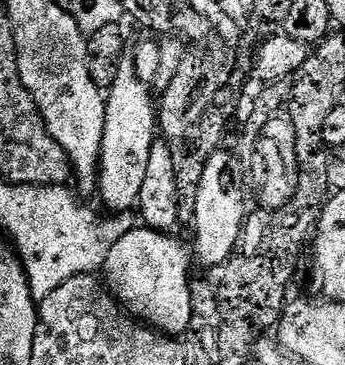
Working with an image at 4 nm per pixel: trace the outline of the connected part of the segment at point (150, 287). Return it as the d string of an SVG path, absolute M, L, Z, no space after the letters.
M137 226L112 247L103 267L103 280L128 315L170 338L181 338L191 322L191 274L189 252L175 237Z

